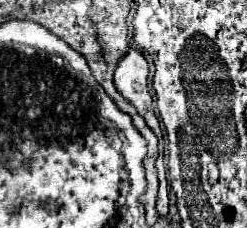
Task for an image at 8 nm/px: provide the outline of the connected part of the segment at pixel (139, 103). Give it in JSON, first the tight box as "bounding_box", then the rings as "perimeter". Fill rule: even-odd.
{"bounding_box":[115,48,163,142],"perimeter":[[[131,48],[127,56],[119,62],[115,70],[115,88],[127,102],[131,102],[137,108],[137,112],[145,118],[147,126],[151,126],[151,130],[157,134],[159,142],[163,142],[159,120],[155,118],[153,108],[151,108],[149,64],[139,50]]]}

